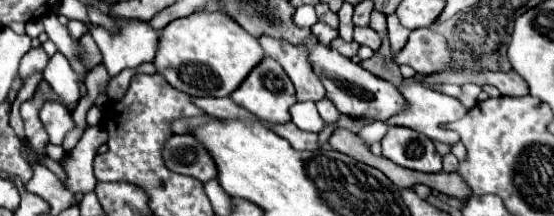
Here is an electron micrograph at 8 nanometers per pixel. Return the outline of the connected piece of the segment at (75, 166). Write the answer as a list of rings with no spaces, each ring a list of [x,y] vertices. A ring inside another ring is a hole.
[[[87,127],[79,143],[65,153],[65,157],[59,161],[65,169],[67,177],[61,181],[61,185],[73,193],[87,193],[93,191],[97,185],[95,173],[93,173],[93,159],[97,155],[97,147],[105,143],[105,133],[101,127]]]

